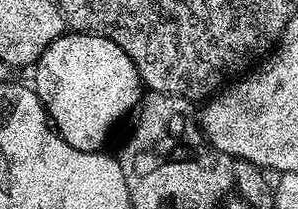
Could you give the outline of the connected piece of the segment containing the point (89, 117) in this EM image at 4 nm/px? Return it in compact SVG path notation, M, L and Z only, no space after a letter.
M64 33L40 56L32 86L59 135L81 151L102 151L114 123L139 106L144 91L133 61L110 39L89 33Z

